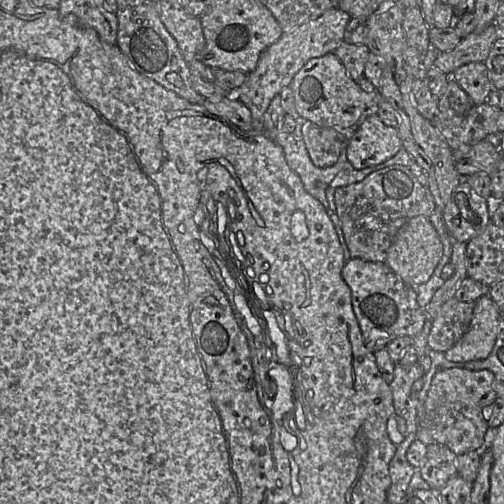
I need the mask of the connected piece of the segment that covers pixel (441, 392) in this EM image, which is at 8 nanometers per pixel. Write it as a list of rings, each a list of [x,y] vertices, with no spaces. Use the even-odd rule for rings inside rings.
[[[446,368],[438,371],[423,402],[423,422],[430,437],[457,456],[481,450],[489,428],[486,414],[498,397],[493,389],[494,379],[494,374],[488,369]]]

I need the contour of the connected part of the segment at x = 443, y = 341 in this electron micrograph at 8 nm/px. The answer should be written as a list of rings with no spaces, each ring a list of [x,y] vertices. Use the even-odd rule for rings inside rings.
[[[455,297],[445,302],[432,320],[427,338],[429,349],[446,352],[453,347],[468,330],[475,302],[461,302]]]

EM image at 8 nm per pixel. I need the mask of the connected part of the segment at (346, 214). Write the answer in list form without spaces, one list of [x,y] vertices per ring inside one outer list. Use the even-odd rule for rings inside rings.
[[[399,164],[376,170],[363,180],[338,187],[335,191],[336,213],[340,219],[345,244],[351,258],[384,262],[399,229],[412,217],[430,215],[435,200],[410,168]]]

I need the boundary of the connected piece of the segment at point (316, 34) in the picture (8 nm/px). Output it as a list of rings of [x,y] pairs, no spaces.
[[[338,7],[329,9],[318,18],[290,32],[284,32],[278,41],[262,51],[256,68],[247,74],[246,80],[233,94],[248,107],[254,119],[254,128],[249,132],[263,132],[264,113],[272,99],[279,95],[283,88],[289,87],[294,76],[309,60],[334,52],[344,39],[350,19],[351,16]]]

